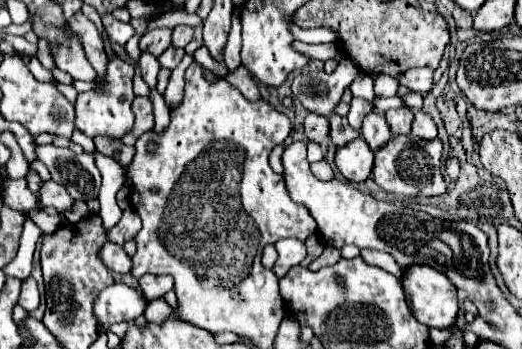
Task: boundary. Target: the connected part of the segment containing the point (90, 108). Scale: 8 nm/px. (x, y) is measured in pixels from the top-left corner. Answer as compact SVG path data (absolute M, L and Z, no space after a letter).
M118 56L108 58L106 74L96 78L96 82L100 82L100 86L90 90L90 92L78 94L78 98L74 102L76 128L90 138L94 138L94 136L108 136L108 138L124 136L134 124L134 116L132 116L132 110L130 110L130 104L134 100L132 76L134 76L134 68L130 68L130 64L126 64Z

